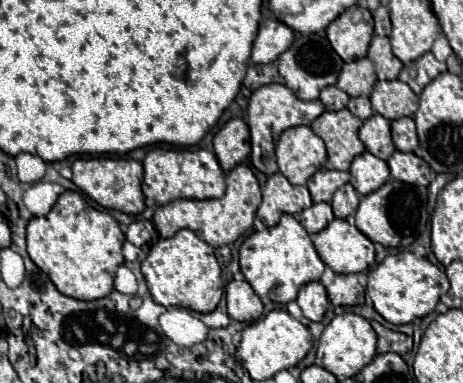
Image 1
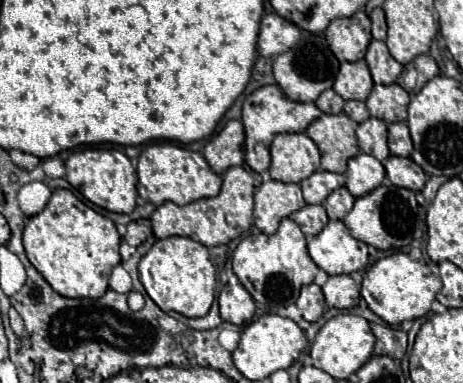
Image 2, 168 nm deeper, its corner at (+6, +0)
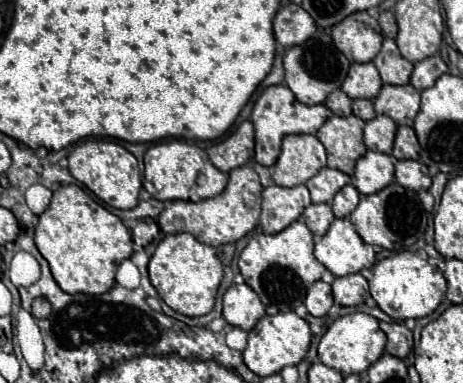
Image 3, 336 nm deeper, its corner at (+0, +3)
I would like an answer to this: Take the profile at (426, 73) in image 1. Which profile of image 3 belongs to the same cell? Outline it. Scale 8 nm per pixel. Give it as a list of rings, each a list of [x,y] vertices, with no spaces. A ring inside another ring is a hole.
[[[433,55],[433,57],[427,57],[419,63],[415,63],[415,69],[413,69],[413,75],[411,75],[411,85],[419,91],[431,87],[441,75],[447,73],[447,65],[445,61],[441,59],[441,55]]]

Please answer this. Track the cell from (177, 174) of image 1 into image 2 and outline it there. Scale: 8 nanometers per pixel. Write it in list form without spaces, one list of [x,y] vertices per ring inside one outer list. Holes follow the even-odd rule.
[[[151,144],[147,146],[137,164],[138,195],[155,206],[161,206],[163,202],[175,202],[179,206],[189,204],[199,198],[217,196],[221,190],[221,176],[215,174],[207,160],[193,150],[185,150],[173,144]]]

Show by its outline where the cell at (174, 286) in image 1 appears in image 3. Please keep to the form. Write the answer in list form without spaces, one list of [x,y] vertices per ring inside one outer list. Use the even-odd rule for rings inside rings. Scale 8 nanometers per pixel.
[[[191,233],[167,235],[149,261],[149,279],[159,297],[173,311],[187,317],[199,317],[209,313],[215,305],[215,295],[223,279],[223,263],[219,261],[215,247],[199,243]]]

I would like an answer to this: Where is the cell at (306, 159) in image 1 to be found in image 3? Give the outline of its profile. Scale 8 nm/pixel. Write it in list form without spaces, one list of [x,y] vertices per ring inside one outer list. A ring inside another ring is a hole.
[[[287,135],[281,155],[273,165],[273,181],[281,187],[295,187],[311,179],[326,166],[325,147],[315,135]]]

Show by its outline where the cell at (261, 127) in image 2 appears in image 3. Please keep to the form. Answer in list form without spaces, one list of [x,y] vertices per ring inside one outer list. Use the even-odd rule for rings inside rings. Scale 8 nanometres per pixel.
[[[273,85],[267,87],[259,99],[255,101],[251,121],[255,125],[255,159],[257,163],[271,167],[275,165],[279,153],[281,153],[281,141],[285,135],[293,133],[315,133],[333,113],[325,105],[303,105],[295,99],[289,87],[285,85]]]

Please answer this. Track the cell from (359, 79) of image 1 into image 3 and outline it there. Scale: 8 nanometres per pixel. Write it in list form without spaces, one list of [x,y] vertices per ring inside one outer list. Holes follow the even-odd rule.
[[[351,63],[341,89],[351,99],[375,99],[381,89],[381,77],[373,63]]]

